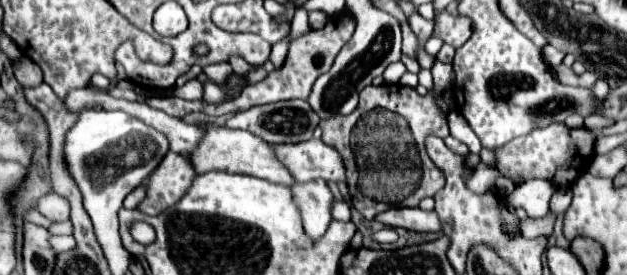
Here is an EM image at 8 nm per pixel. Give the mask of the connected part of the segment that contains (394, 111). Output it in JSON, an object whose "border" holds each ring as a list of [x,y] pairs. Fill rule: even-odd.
{"border":[[[381,84],[381,86],[367,86],[359,94],[359,104],[355,112],[347,116],[333,116],[323,120],[323,142],[331,148],[335,148],[343,156],[343,166],[347,172],[347,188],[351,196],[351,204],[367,218],[373,220],[379,212],[385,212],[393,206],[417,206],[421,198],[433,196],[437,190],[443,188],[445,176],[443,172],[431,162],[425,150],[425,136],[449,136],[447,120],[441,116],[439,108],[435,106],[435,98],[431,94],[419,96],[415,88],[407,88],[401,84]],[[369,112],[377,112],[377,122],[367,122]]]}

